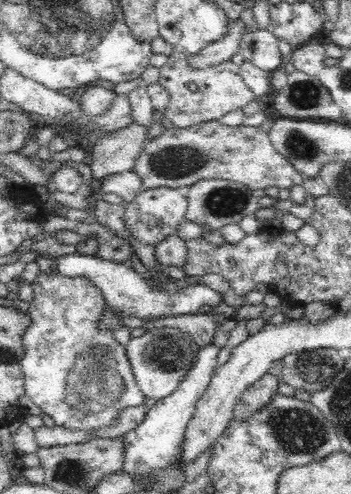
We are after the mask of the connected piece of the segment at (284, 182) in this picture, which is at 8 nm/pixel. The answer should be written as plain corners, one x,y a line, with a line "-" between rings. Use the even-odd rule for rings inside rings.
218,120
187,129
166,128
160,137
146,141
131,170
141,177
143,191
157,187
185,190
201,179
226,179
254,191
270,186
292,189
302,184
304,179
286,156
274,150
268,133
244,125
228,127

